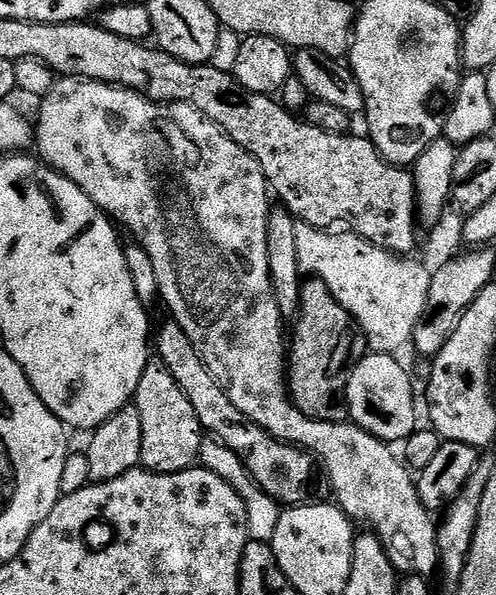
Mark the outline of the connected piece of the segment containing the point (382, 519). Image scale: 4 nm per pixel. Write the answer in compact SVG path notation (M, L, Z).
M61 77L52 86L52 90L45 98L39 103L40 106L40 119L35 119L34 122L34 146L38 151L39 157L43 161L47 162L52 169L58 171L60 174L65 174L74 184L78 184L78 188L82 188L82 192L86 192L86 196L90 196L90 200L94 200L96 207L109 218L115 220L121 227L125 226L130 233L133 234L135 241L142 248L146 248L146 253L150 255L150 261L154 264L154 276L158 280L158 288L160 289L160 298L162 302L168 305L171 321L174 321L180 325L182 332L186 332L186 336L190 336L190 344L194 344L194 348L198 348L198 356L202 356L202 364L208 369L212 375L220 382L220 387L226 392L226 396L230 396L230 400L234 400L234 408L238 408L246 416L250 416L250 420L256 426L261 426L267 434L272 434L277 438L279 442L286 442L289 446L299 446L300 449L308 451L309 454L315 456L322 463L323 473L326 475L326 482L332 485L332 490L336 493L335 501L338 503L341 510L348 515L349 518L355 520L357 523L369 522L371 533L377 534L382 540L382 544L386 548L386 556L390 556L390 564L394 564L397 575L407 576L409 574L423 574L425 576L432 576L437 573L440 565L440 553L438 552L438 540L436 539L436 528L438 525L437 519L434 517L433 511L428 510L422 504L420 499L420 493L416 491L417 479L414 477L413 471L409 470L407 465L398 457L391 445L386 442L380 441L379 438L375 438L370 432L366 432L361 426L357 426L355 422L349 420L347 422L323 422L322 420L314 420L310 416L306 416L302 412L298 412L298 408L292 403L291 396L288 395L288 379L286 377L286 334L284 338L284 326L286 326L285 319L281 318L278 312L278 300L274 300L274 288L272 287L272 281L270 280L270 259L266 257L266 228L268 227L268 216L272 213L274 206L273 203L268 203L270 199L270 187L266 176L262 172L262 168L258 164L258 160L254 160L254 156L250 152L246 152L246 148L242 148L231 136L224 131L221 126L210 121L202 112L198 112L192 106L189 106L186 102L169 102L167 104L161 104L158 102L151 102L149 98L144 97L143 94L138 94L134 90L126 90L123 86L107 86L104 82L90 82L82 78L66 78Z

